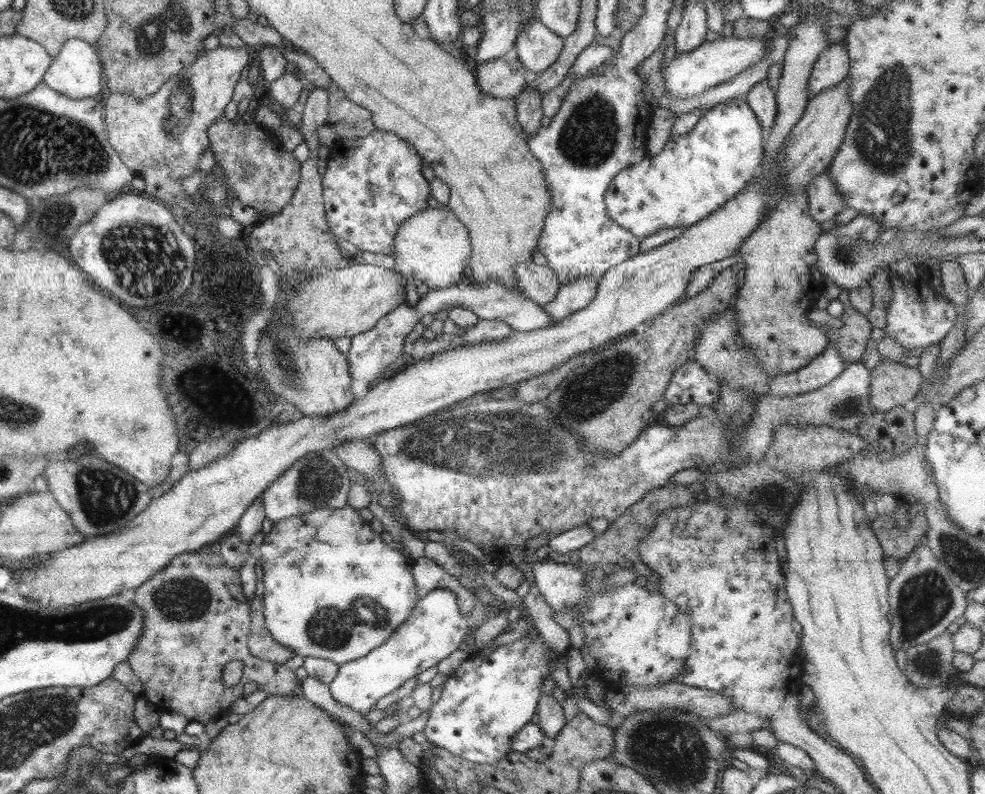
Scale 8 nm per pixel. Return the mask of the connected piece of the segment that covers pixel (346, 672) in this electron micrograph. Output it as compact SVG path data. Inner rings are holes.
M435 588L421 598L414 607L412 614L407 618L406 622L402 623L389 637L384 644L379 648L374 648L368 655L351 660L339 665L337 675L329 684L328 689L334 700L337 700L344 706L349 706L356 712L370 712L373 706L380 698L388 696L390 692L394 692L396 688L400 688L409 678L416 677L417 674L424 672L424 669L436 667L438 662L444 660L448 655L458 650L464 645L464 638L471 629L476 629L489 619L486 617L486 609L484 606L489 604L482 603L475 606L470 617L462 617L457 605L457 600L454 600L454 593L451 590L444 588Z

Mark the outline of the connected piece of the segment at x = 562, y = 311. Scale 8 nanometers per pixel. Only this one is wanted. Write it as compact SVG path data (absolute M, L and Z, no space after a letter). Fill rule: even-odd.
M591 276L562 284L556 296L543 309L553 318L553 322L566 318L573 312L584 308L596 296L599 281Z

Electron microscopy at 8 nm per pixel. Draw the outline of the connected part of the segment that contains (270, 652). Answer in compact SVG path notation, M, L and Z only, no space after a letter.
M255 597L250 601L251 627L248 636L248 649L252 656L284 665L287 660L295 656L292 649L276 642L271 632L266 628L263 615L262 599Z

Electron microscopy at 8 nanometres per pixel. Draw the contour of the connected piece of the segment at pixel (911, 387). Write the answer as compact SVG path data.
M880 362L872 368L869 404L876 412L912 406L923 382L923 374L916 368L900 363Z

